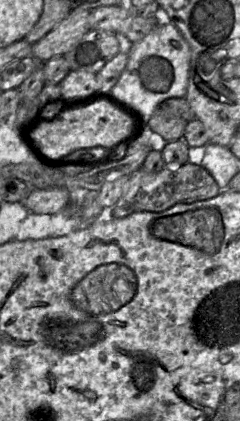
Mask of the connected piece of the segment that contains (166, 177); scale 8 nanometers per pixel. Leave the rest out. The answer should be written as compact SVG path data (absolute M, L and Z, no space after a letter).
M187 162L179 166L165 166L158 172L140 168L129 175L127 191L110 209L110 215L123 218L134 212L162 212L177 203L193 203L213 198L220 191L214 178L201 165Z

